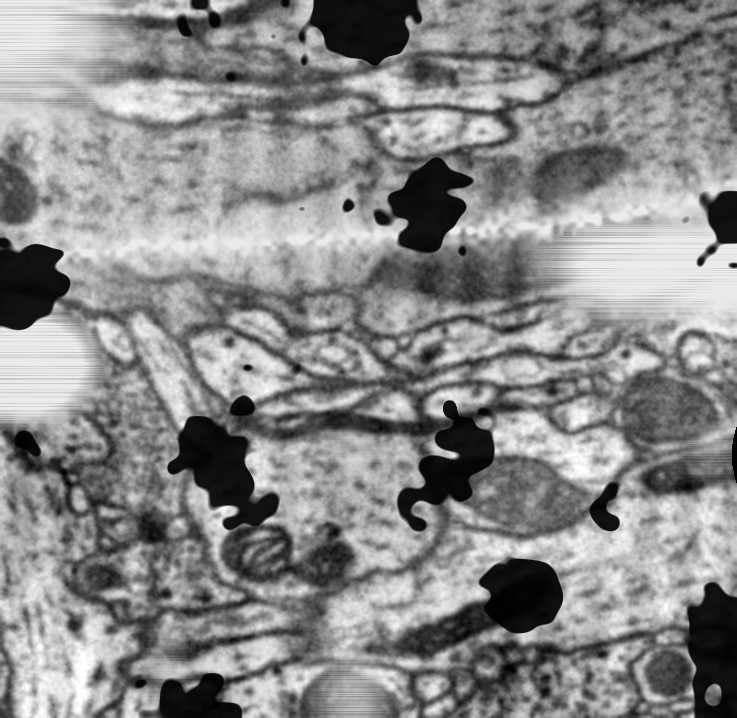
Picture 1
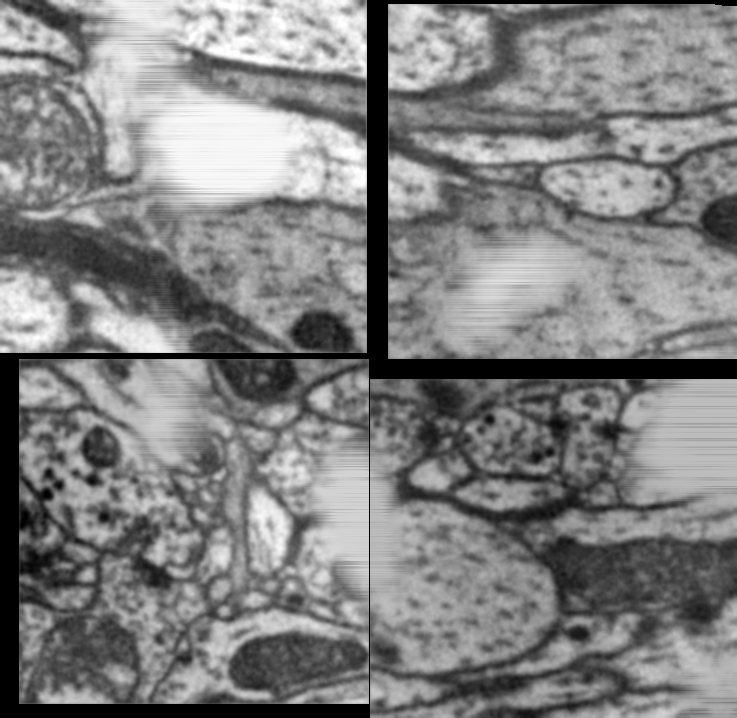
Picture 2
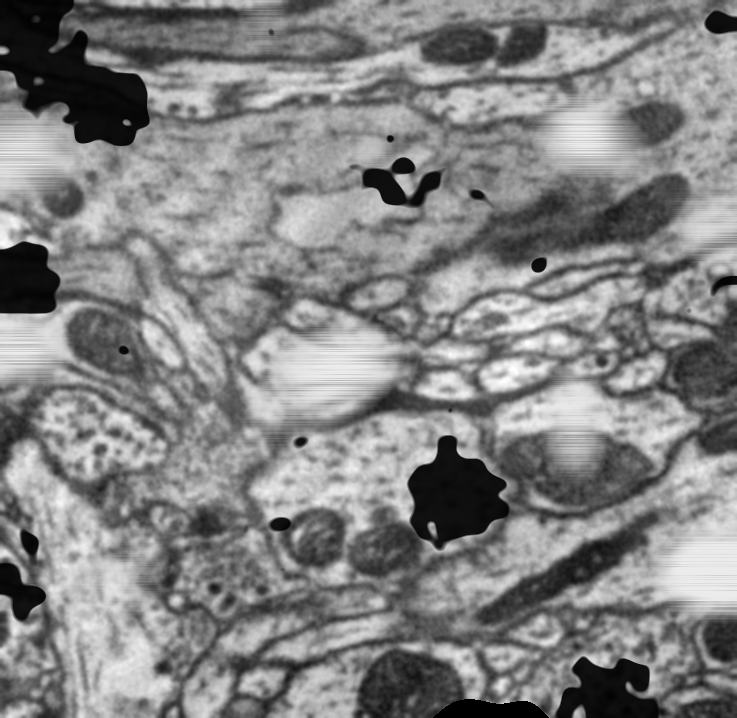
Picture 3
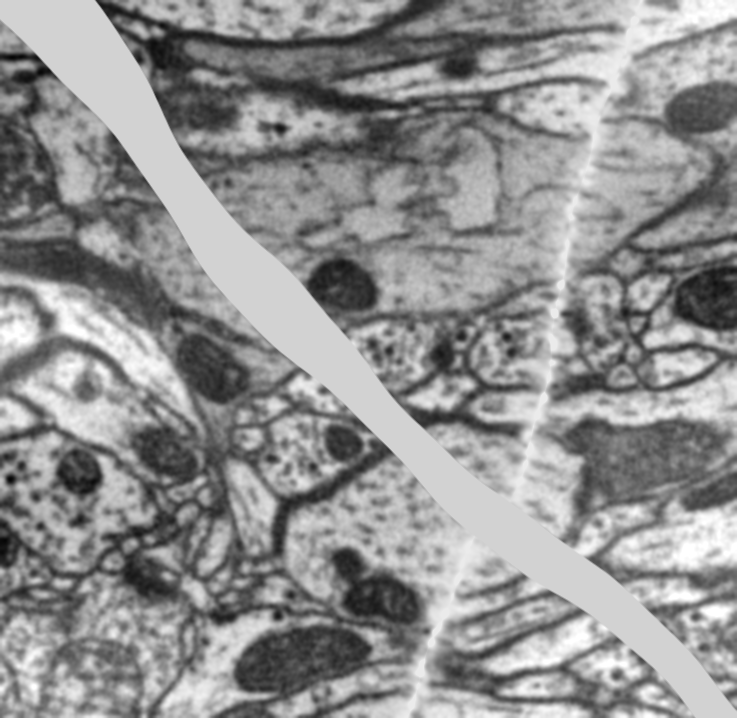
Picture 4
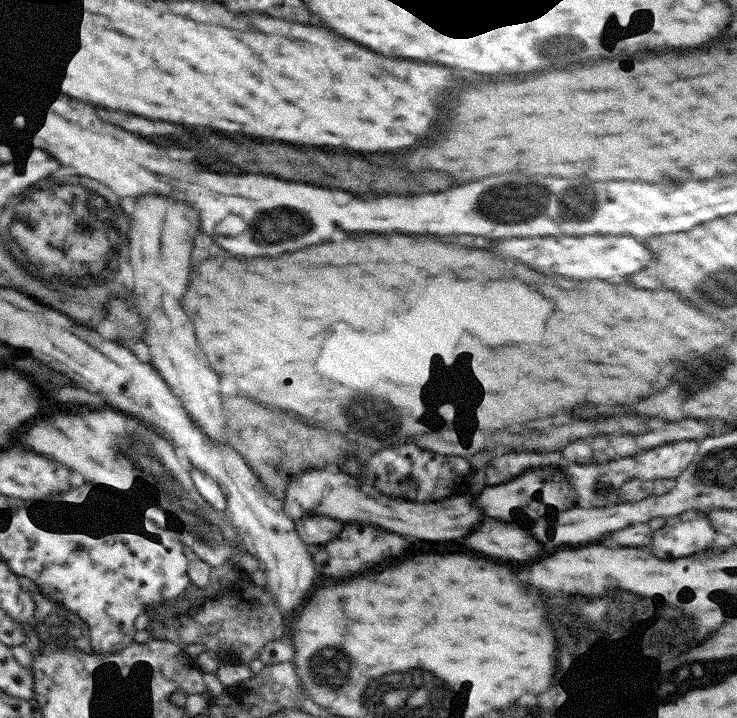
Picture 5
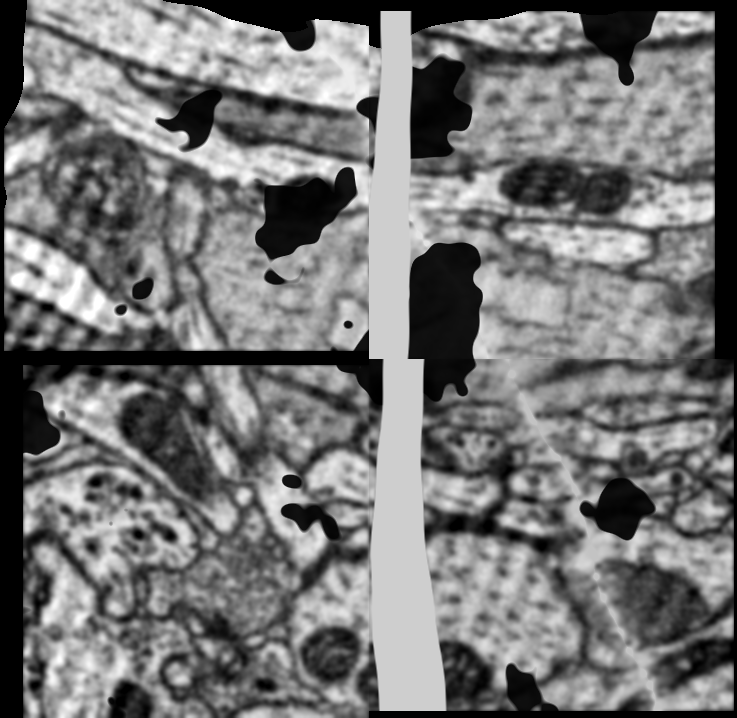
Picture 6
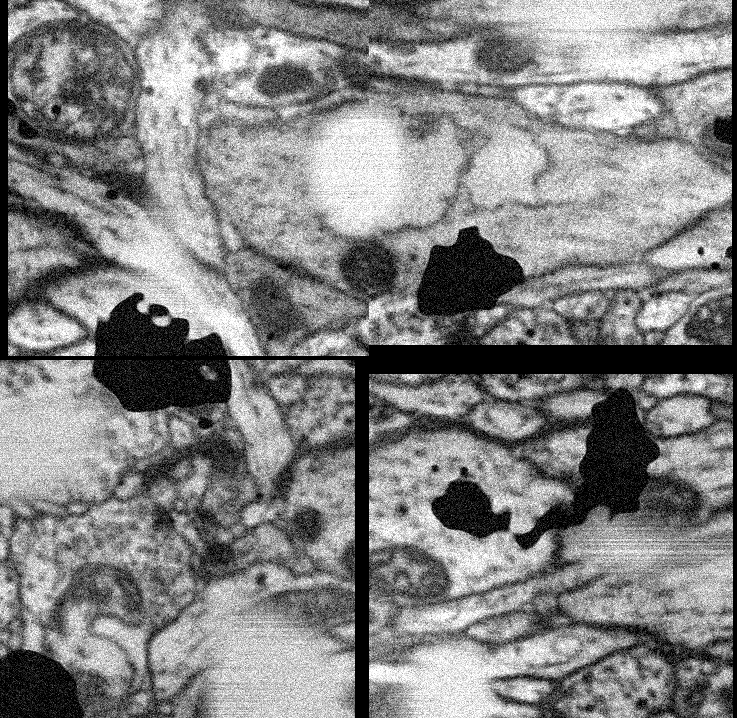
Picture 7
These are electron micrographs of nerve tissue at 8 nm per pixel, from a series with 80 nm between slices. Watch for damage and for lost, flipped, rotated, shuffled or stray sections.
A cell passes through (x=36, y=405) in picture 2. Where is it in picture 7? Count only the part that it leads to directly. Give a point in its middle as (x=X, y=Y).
(x=35, y=327)

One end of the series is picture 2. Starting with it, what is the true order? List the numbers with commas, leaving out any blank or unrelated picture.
2, 4, 7, 5, 6, 3, 1

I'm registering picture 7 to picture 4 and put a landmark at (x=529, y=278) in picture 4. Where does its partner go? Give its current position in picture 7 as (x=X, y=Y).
(x=559, y=270)

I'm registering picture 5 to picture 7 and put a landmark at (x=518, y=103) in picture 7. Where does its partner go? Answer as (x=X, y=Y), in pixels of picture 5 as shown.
(x=526, y=256)

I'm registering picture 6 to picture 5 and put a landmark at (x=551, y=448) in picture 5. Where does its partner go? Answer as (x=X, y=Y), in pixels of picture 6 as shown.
(x=581, y=417)

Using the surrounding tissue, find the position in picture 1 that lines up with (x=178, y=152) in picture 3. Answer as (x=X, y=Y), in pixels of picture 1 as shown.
(x=133, y=164)

